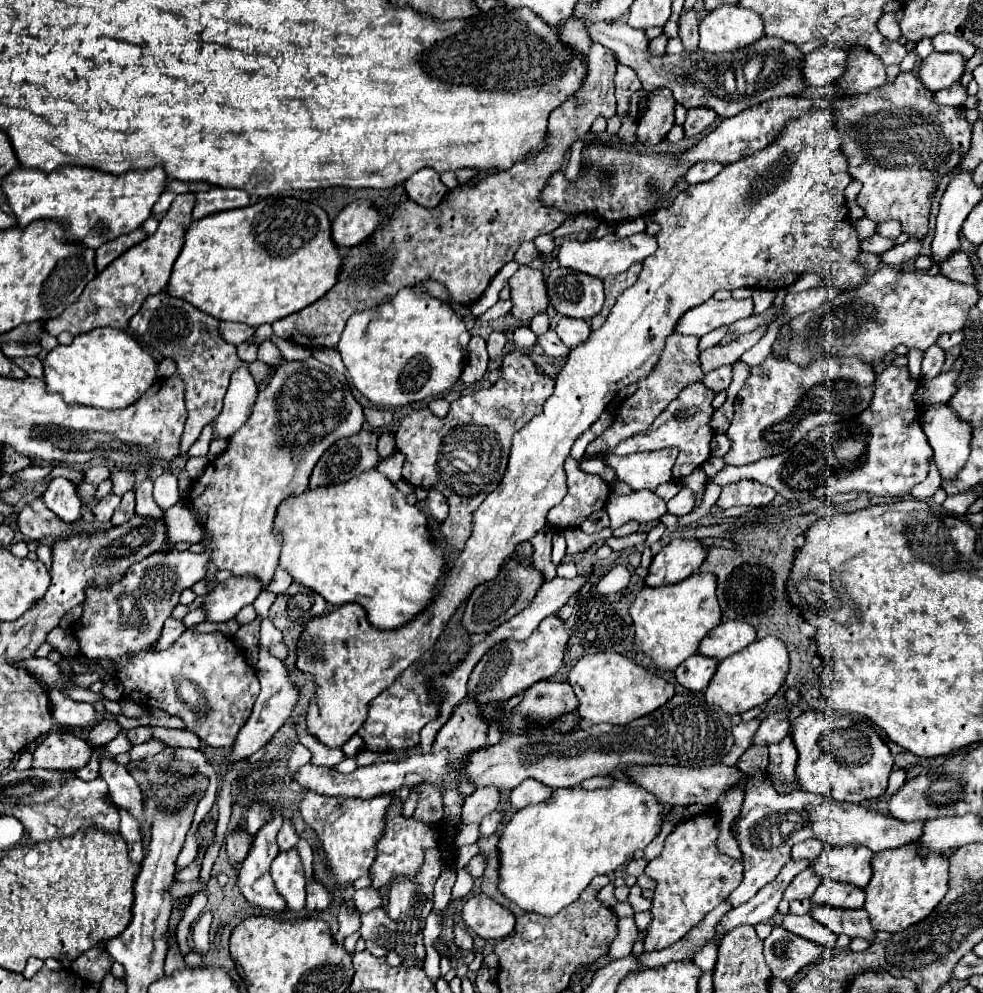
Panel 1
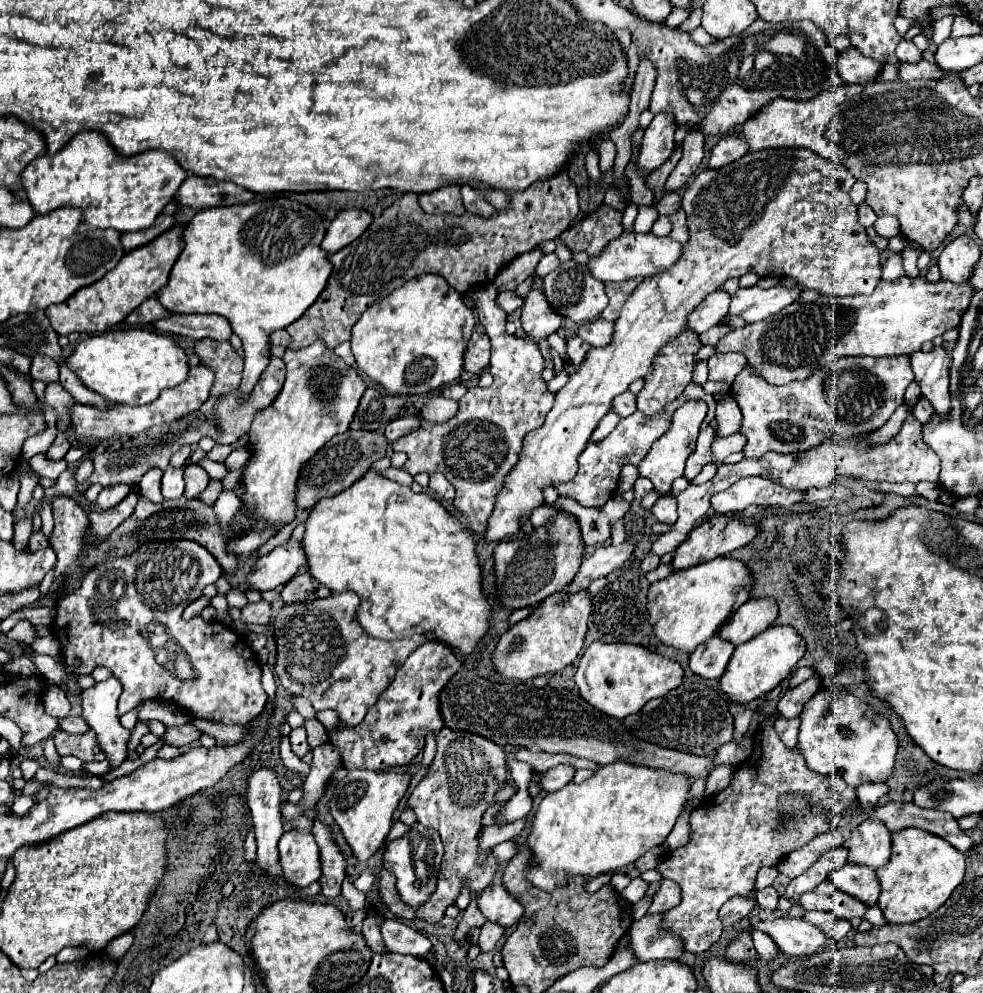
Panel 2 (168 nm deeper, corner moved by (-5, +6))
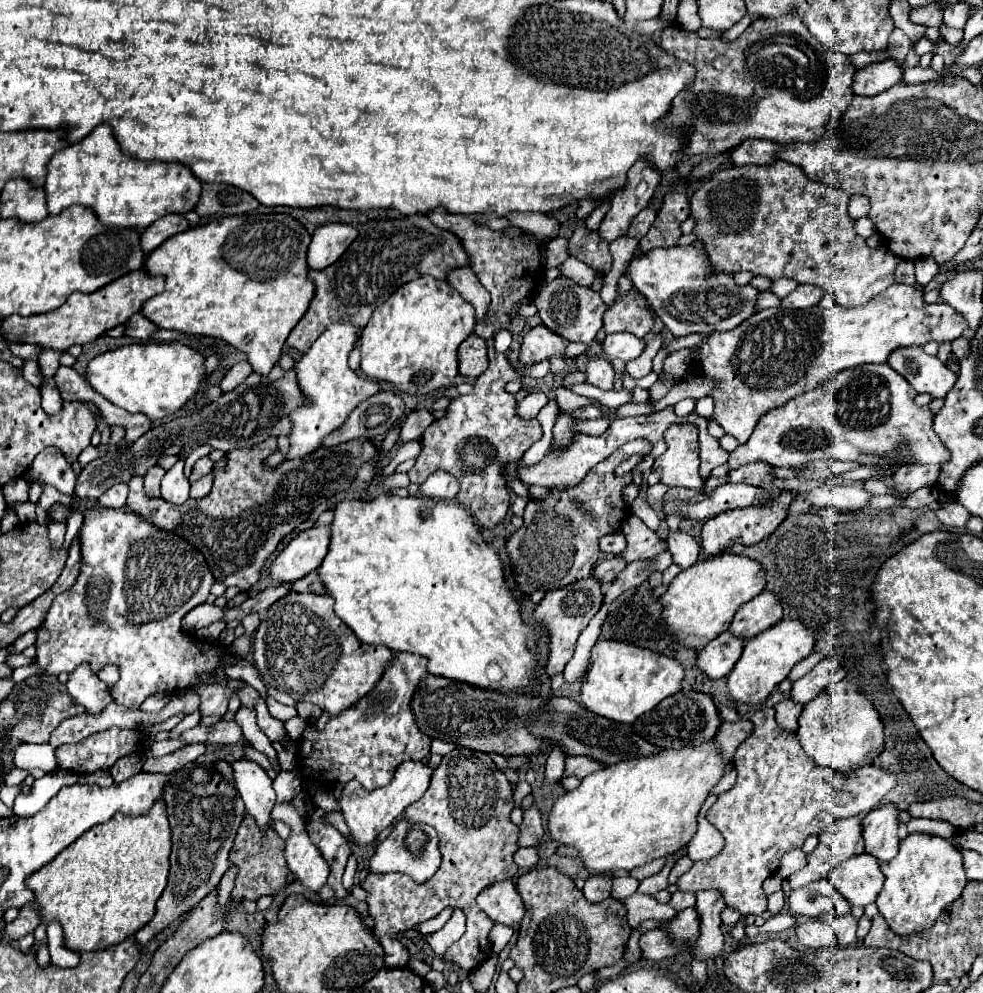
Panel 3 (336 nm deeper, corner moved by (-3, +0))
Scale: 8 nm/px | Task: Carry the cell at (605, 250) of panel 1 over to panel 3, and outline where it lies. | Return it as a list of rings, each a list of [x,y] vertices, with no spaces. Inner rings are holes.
[[[675,246],[671,250],[651,250],[629,262],[627,274],[633,286],[647,298],[655,314],[673,336],[729,332],[755,314],[759,290],[751,284],[737,286],[733,274],[717,272],[705,250],[695,246]]]

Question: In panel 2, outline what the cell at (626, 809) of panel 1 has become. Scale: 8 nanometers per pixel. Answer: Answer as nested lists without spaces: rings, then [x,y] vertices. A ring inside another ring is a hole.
[[[613,762],[595,770],[595,774],[581,784],[569,782],[561,790],[547,794],[533,816],[531,830],[527,836],[527,846],[533,858],[525,872],[525,880],[543,892],[553,892],[557,888],[565,888],[569,884],[569,876],[593,878],[599,874],[617,872],[619,868],[633,864],[649,848],[665,842],[683,810],[689,786],[691,780],[683,774]]]

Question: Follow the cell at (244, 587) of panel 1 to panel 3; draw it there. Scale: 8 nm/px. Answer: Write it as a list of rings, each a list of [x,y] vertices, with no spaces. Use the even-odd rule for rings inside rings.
[[[313,526],[289,542],[275,558],[269,576],[277,582],[295,582],[317,570],[329,550],[331,526]]]

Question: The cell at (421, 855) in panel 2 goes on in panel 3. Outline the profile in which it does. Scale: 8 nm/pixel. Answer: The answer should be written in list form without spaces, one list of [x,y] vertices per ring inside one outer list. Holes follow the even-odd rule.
[[[407,818],[397,820],[393,832],[377,846],[369,870],[371,872],[399,872],[411,876],[415,882],[425,882],[435,874],[439,868],[441,854],[439,854],[439,840],[435,828],[421,822],[411,822]]]

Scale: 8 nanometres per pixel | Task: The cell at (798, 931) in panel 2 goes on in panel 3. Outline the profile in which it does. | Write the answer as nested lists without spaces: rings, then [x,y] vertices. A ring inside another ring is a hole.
[[[805,916],[796,917],[797,925],[795,932],[797,932],[797,940],[799,940],[803,946],[807,946],[807,948],[825,948],[825,946],[835,946],[835,944],[837,944],[837,936],[835,936],[835,932],[831,930],[829,924],[825,924],[825,922],[819,920],[819,918],[807,919],[806,922],[804,922],[807,924],[804,924],[801,923],[802,917]]]

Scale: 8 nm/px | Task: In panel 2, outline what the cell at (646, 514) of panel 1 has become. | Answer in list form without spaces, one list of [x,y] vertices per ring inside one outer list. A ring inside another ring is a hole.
[[[659,496],[659,500],[653,504],[651,514],[665,524],[673,524],[677,520],[677,504],[673,496]]]

